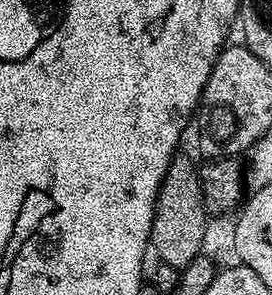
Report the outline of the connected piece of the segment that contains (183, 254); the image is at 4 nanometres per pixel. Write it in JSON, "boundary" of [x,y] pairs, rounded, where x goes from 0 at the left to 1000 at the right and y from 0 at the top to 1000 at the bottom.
{"boundary":[[[647,529],[581,641],[551,773],[548,844],[581,888],[621,902],[688,902],[710,875],[746,858],[743,817],[757,807],[757,695],[743,688],[728,563],[699,536]]]}

